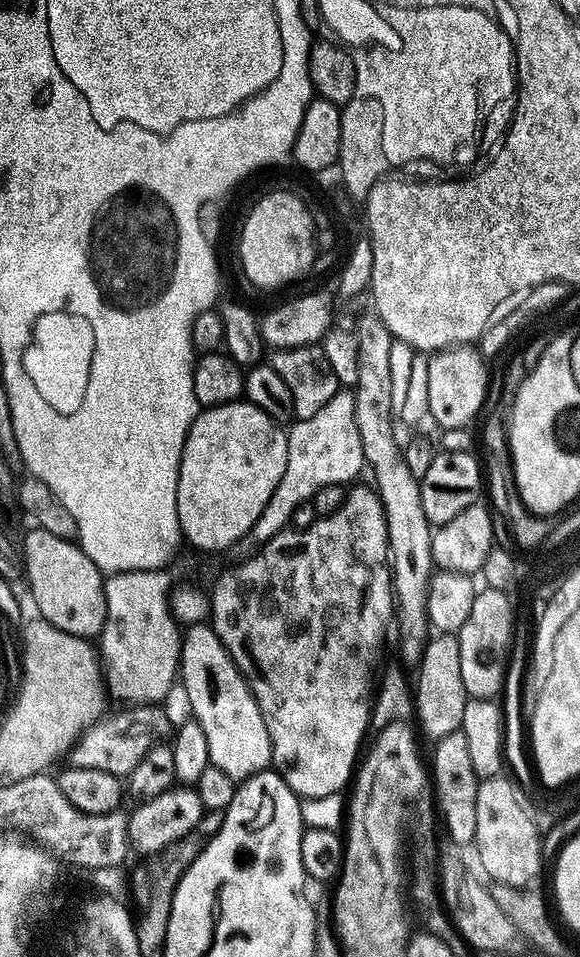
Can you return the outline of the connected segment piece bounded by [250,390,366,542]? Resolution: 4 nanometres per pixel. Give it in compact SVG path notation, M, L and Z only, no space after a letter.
M341 390L314 414L309 420L296 420L287 429L288 453L286 454L286 471L282 474L282 482L270 494L270 502L266 502L266 510L254 522L250 536L256 542L274 538L285 531L292 523L294 510L298 506L309 503L312 496L322 486L331 484L347 485L361 471L365 471L362 454L362 438L358 438L358 426L354 423L354 398L352 392Z

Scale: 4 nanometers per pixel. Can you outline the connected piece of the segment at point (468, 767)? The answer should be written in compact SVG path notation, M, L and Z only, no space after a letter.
M464 731L451 732L446 738L435 741L430 760L430 779L434 793L434 808L444 819L444 828L456 844L471 845L478 830L478 786L480 777L474 774L474 765L470 759L470 749Z

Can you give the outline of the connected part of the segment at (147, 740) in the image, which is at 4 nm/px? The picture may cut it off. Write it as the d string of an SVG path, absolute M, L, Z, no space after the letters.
M128 706L125 708L128 709L118 713L117 716L105 715L79 736L76 743L72 745L71 767L106 770L115 776L127 778L134 770L134 766L138 766L138 762L146 758L148 751L169 735L168 716L160 709L160 706Z

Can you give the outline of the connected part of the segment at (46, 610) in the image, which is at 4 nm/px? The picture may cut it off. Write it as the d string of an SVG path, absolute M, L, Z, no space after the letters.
M33 527L24 536L22 563L36 603L39 619L58 626L66 634L85 638L99 637L108 621L106 614L105 577L93 560L81 550L79 543L54 538L46 530Z

